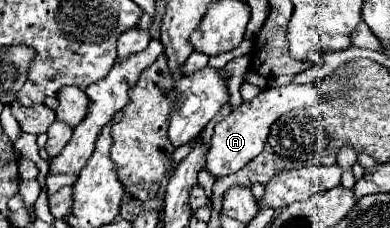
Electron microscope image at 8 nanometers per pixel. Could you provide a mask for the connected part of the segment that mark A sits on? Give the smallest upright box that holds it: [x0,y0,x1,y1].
[206,85,322,179]

